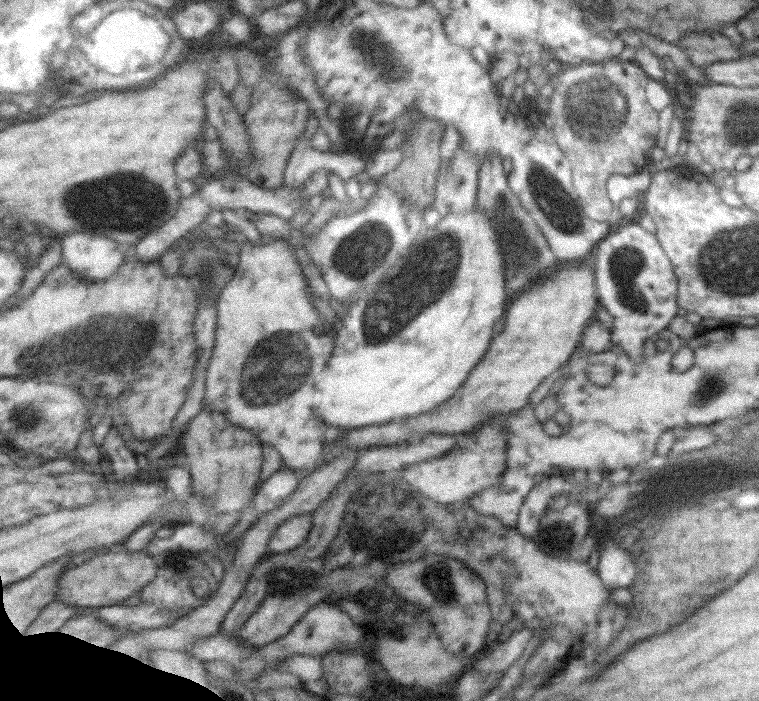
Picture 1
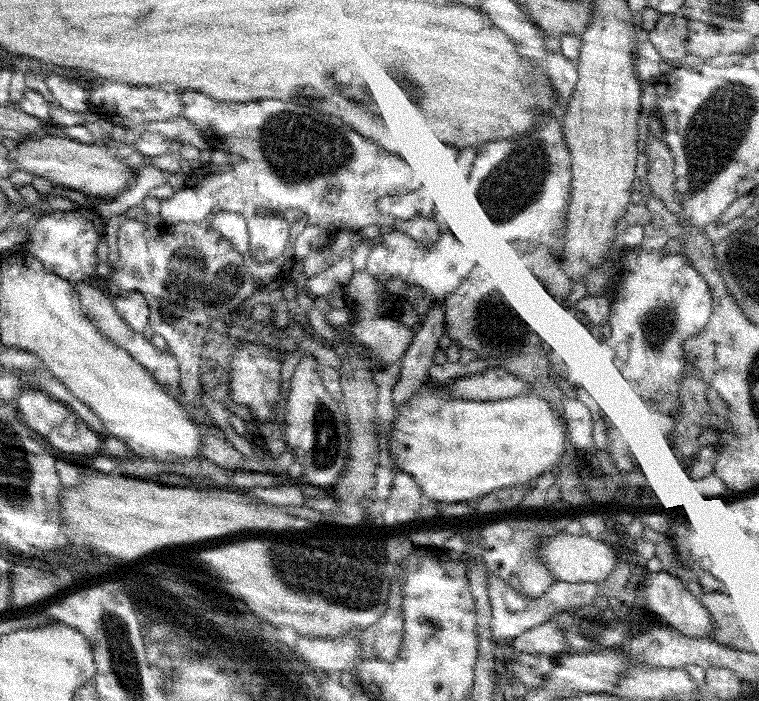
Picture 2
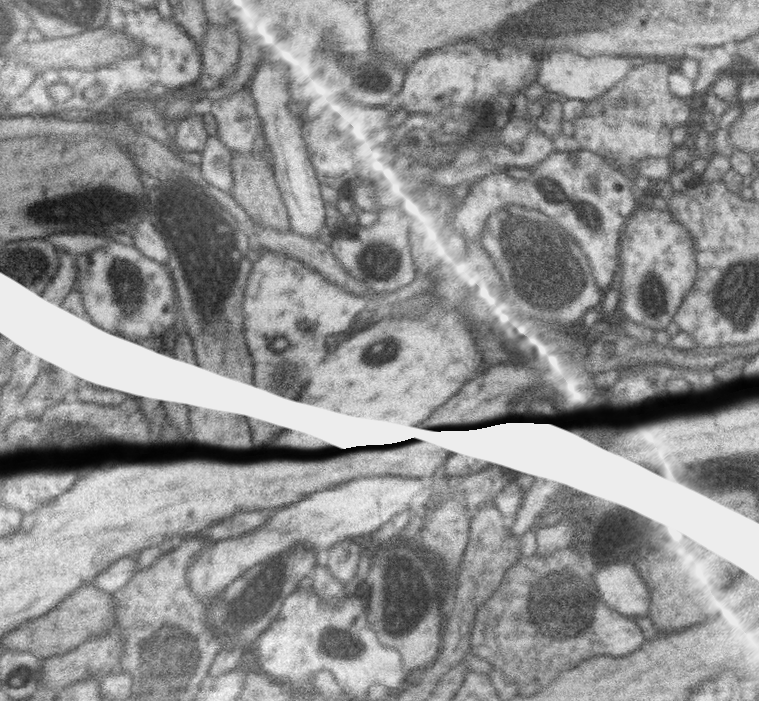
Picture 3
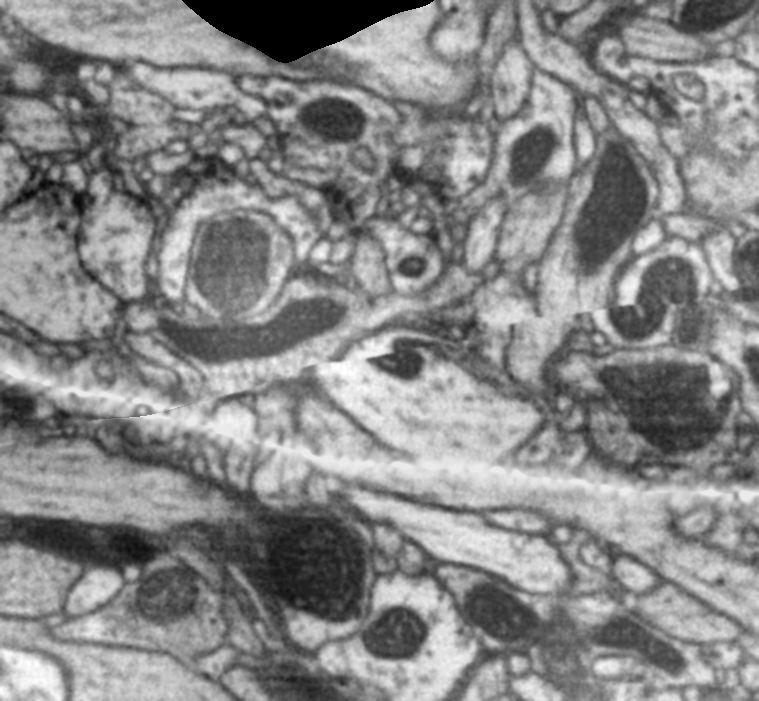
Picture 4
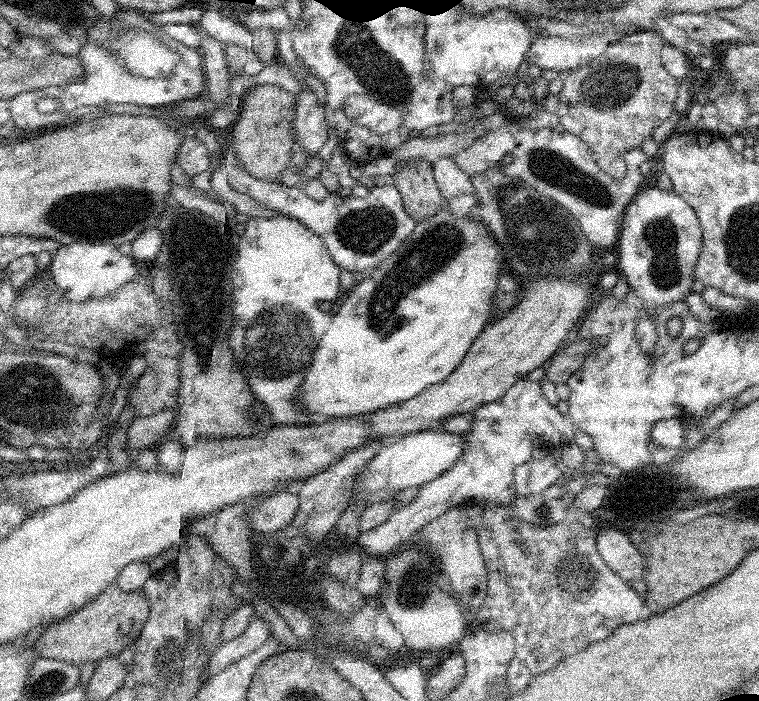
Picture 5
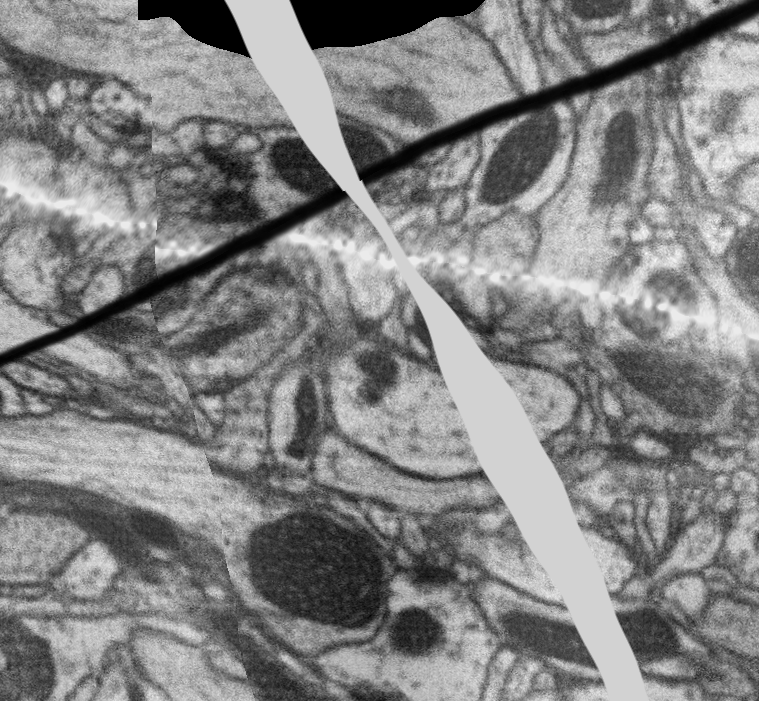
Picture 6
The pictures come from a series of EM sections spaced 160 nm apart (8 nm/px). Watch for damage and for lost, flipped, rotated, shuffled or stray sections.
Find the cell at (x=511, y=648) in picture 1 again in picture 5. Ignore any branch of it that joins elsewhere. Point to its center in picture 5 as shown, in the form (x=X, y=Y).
(x=488, y=655)

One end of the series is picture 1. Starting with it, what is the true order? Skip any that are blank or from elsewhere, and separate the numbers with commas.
1, 5, 3, 4, 6, 2

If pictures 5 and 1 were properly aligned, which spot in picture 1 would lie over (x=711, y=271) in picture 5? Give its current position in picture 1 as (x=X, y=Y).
(x=687, y=297)

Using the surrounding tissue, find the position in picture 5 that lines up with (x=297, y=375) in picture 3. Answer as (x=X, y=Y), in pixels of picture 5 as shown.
(x=293, y=339)

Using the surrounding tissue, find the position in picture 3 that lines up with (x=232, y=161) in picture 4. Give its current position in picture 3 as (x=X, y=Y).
(x=551, y=159)

